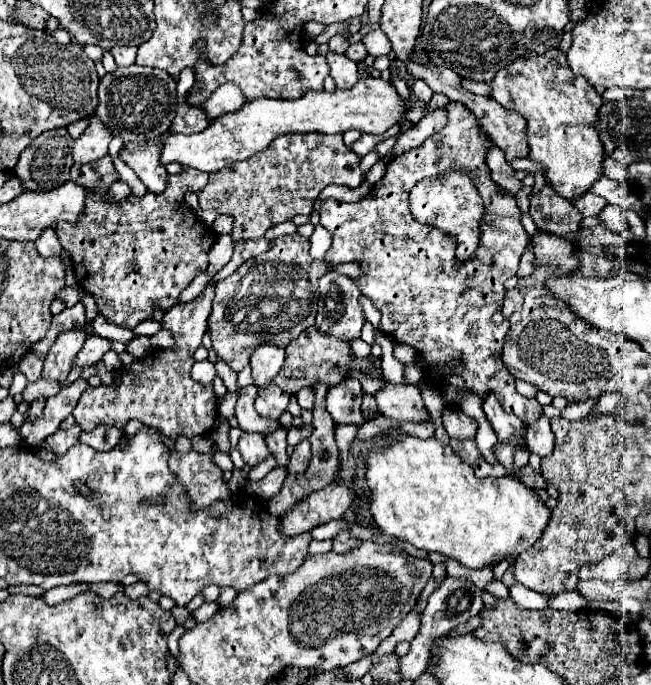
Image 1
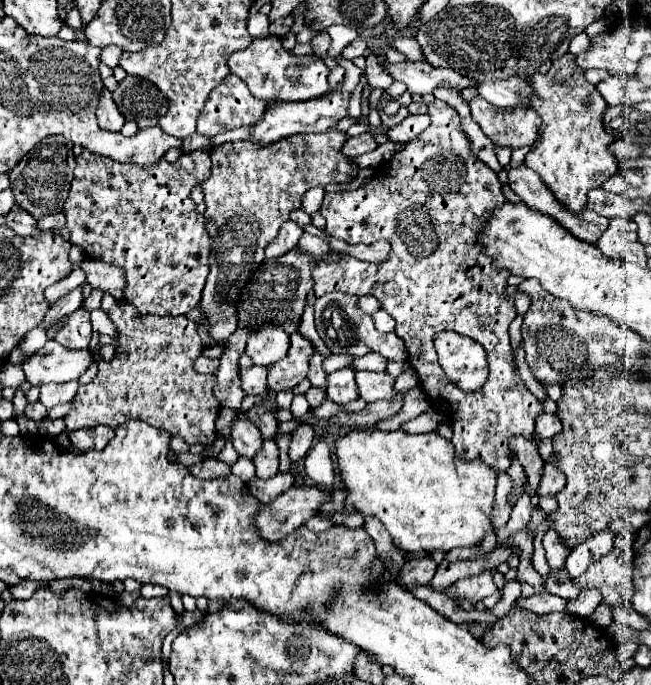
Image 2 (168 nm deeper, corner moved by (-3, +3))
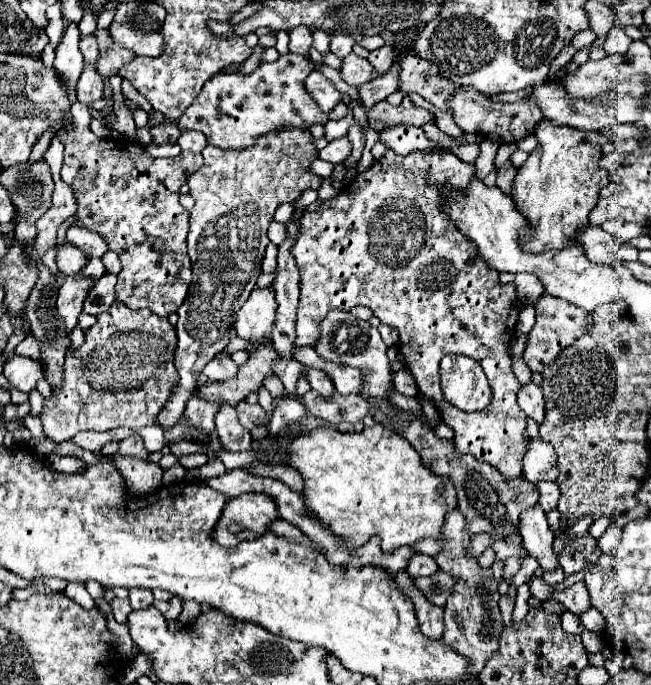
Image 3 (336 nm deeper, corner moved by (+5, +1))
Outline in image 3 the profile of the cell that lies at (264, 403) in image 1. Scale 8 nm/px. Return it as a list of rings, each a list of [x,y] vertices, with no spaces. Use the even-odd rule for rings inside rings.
[[[216,355],[202,371],[204,371],[204,375],[206,375],[210,381],[224,383],[224,381],[236,377],[238,365],[236,365],[230,357],[226,357],[226,355]]]

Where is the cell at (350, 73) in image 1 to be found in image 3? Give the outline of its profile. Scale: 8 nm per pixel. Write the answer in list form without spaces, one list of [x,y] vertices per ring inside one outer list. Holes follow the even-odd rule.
[[[296,27],[294,31],[290,31],[290,51],[292,53],[302,53],[306,55],[312,47],[312,33],[308,27]]]

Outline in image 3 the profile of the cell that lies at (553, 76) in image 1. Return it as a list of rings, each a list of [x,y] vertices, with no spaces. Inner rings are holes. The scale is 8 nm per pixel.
[[[542,119],[534,129],[538,147],[528,161],[518,167],[514,193],[516,207],[530,221],[532,229],[522,237],[524,249],[542,253],[548,249],[568,247],[580,227],[586,225],[588,213],[596,207],[600,189],[608,183],[608,171],[598,165],[602,159],[602,145],[608,141],[602,133],[582,131],[568,125],[554,125]]]

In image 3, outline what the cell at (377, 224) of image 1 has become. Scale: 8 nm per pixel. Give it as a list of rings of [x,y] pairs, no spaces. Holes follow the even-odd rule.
[[[426,149],[416,155],[396,155],[394,151],[388,151],[376,159],[370,169],[356,175],[354,181],[340,191],[340,195],[320,203],[314,211],[306,211],[300,219],[300,237],[292,247],[292,255],[300,271],[296,343],[300,347],[314,345],[320,335],[318,323],[322,315],[334,307],[350,311],[356,305],[364,305],[372,309],[382,323],[398,331],[398,349],[404,357],[404,365],[414,375],[420,395],[432,401],[441,410],[442,421],[454,429],[452,441],[456,451],[470,453],[478,461],[484,461],[496,467],[502,475],[514,479],[522,475],[522,459],[528,451],[526,417],[520,413],[516,403],[516,395],[522,385],[512,373],[512,361],[508,357],[508,343],[520,311],[516,287],[502,285],[498,281],[498,273],[490,271],[486,263],[478,259],[478,251],[474,251],[470,239],[466,239],[444,213],[444,195],[440,191],[446,187],[468,187],[474,175],[474,165],[460,161],[452,151]],[[446,353],[464,353],[478,359],[492,387],[492,401],[486,409],[464,412],[444,401],[438,385],[438,363]]]

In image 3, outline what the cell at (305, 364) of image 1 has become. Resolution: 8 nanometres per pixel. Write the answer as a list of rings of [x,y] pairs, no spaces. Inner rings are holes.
[[[264,347],[262,351],[254,351],[250,359],[240,367],[238,375],[230,379],[230,383],[210,383],[200,387],[200,393],[206,399],[222,399],[226,403],[240,403],[250,393],[258,393],[264,387],[264,379],[276,375],[272,365],[278,361],[278,353],[274,347]]]

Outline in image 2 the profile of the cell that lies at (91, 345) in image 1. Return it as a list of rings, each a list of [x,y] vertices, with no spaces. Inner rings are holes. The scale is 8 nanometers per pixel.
[[[68,315],[62,317],[47,331],[47,342],[38,353],[34,353],[28,361],[22,363],[22,371],[26,381],[36,385],[46,383],[68,383],[76,381],[92,363],[92,355],[88,349],[74,351],[58,345],[54,339],[58,332],[68,321]]]

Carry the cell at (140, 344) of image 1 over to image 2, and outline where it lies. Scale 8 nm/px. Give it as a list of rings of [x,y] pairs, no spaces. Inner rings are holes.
[[[94,309],[94,311],[92,311],[92,329],[94,329],[96,333],[110,335],[112,339],[118,339],[118,333],[116,333],[110,317],[108,317],[102,309]]]

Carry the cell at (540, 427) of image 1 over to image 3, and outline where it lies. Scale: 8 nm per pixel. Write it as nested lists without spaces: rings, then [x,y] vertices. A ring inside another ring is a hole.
[[[534,383],[524,385],[518,393],[518,405],[528,419],[534,419],[536,423],[542,423],[546,419],[546,401],[538,385]]]

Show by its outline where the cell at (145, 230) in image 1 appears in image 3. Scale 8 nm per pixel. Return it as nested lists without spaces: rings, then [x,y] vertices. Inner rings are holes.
[[[74,101],[74,131],[60,131],[64,143],[64,165],[60,177],[72,187],[78,209],[78,227],[96,231],[118,253],[122,271],[118,275],[116,299],[128,307],[148,307],[158,317],[168,317],[184,303],[192,281],[192,265],[186,247],[188,211],[180,205],[180,187],[204,165],[200,153],[182,151],[172,159],[152,159],[142,145],[122,139],[100,139],[90,131],[90,109]]]

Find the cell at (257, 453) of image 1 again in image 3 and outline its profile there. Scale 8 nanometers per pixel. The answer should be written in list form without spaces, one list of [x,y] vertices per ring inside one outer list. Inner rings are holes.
[[[222,407],[222,411],[218,411],[216,433],[222,447],[228,451],[246,451],[252,445],[252,435],[240,425],[238,415],[232,407]]]

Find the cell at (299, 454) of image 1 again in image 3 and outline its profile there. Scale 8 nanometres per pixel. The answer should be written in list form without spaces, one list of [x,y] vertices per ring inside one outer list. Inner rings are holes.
[[[284,397],[282,401],[276,403],[276,409],[272,411],[268,431],[270,431],[270,435],[280,435],[280,431],[284,431],[290,423],[304,421],[304,419],[306,419],[306,407],[302,407],[302,403],[298,403],[298,399]]]

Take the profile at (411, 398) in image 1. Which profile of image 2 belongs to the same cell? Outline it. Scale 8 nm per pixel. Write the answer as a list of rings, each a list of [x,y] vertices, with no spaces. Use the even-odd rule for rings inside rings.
[[[356,371],[356,385],[358,385],[358,395],[368,403],[378,399],[392,399],[396,395],[394,377],[390,377],[386,371],[382,373]]]

